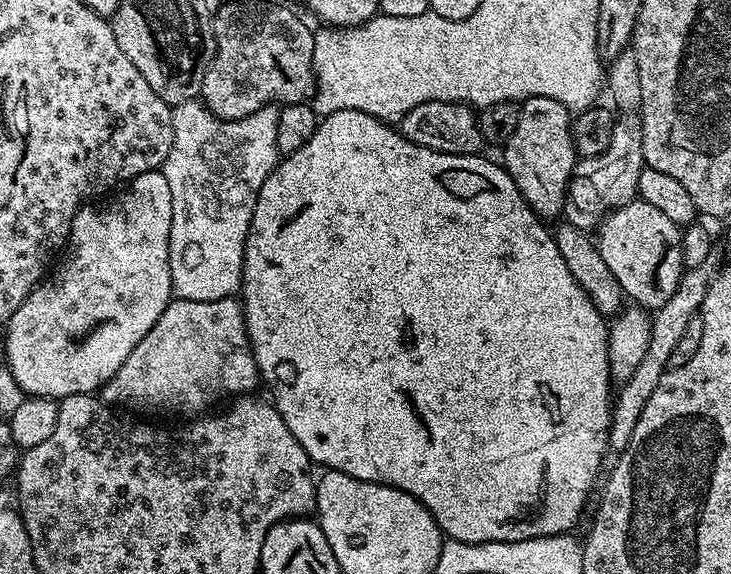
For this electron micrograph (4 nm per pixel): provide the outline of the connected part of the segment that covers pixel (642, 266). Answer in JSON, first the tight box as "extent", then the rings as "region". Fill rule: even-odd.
{"extent":[595,198,686,310],"region":[[[637,198],[603,217],[598,226],[599,232],[600,236],[597,235],[595,241],[602,254],[602,262],[606,262],[606,266],[610,266],[610,274],[618,278],[618,286],[624,291],[625,297],[633,305],[649,310],[663,306],[674,294],[680,284],[680,277],[686,271],[681,244],[682,232],[678,225],[670,222],[670,218],[666,218],[666,214],[659,212],[655,206],[650,206],[650,202]]]}

